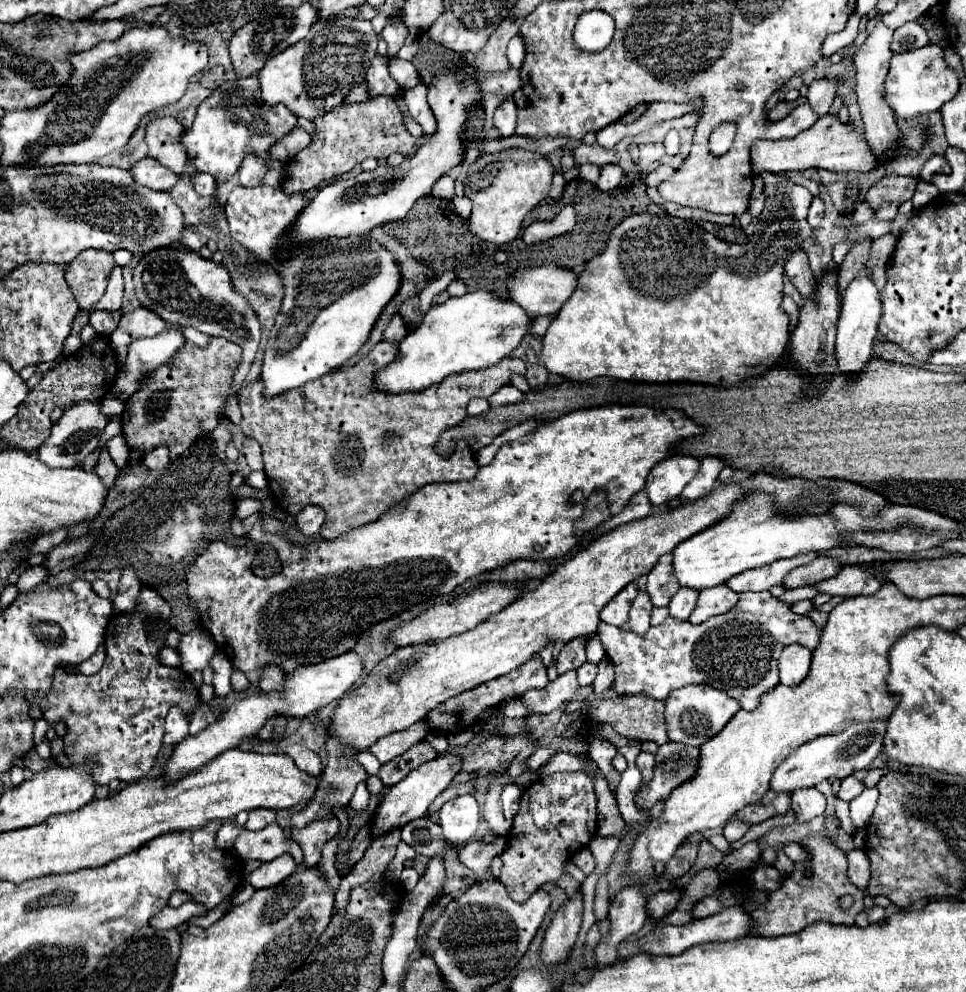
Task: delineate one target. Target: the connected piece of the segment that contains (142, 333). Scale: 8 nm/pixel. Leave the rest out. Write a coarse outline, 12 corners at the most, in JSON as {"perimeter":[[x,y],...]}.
{"perimeter":[[151,310],[123,314],[109,336],[117,360],[133,340],[159,334],[167,322]]}

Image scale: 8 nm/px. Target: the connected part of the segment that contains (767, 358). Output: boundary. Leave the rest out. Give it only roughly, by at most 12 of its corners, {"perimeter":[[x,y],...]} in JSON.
{"perimeter":[[765,174],[759,242],[637,214],[541,360],[733,386],[787,346],[813,194]]}

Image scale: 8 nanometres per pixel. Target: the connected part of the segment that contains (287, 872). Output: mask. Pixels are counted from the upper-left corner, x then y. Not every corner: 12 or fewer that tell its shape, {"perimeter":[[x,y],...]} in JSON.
{"perimeter":[[291,854],[257,868],[247,882],[273,888],[297,870]]}

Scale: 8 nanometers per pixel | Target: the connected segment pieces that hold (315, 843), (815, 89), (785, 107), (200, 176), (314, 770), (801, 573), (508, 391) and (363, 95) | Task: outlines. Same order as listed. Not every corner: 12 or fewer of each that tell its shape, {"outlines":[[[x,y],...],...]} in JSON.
{"outlines":[[[339,820],[309,822],[291,830],[301,846],[305,866],[313,868],[321,848],[339,832]],[[817,78],[807,100],[819,118],[829,112],[837,84]],[[805,98],[793,102],[779,102],[771,112],[769,120],[781,120],[799,104],[805,104]],[[211,174],[191,176],[199,196],[213,196],[217,184]],[[289,746],[289,754],[309,774],[321,774],[321,758],[299,746]],[[833,556],[789,572],[785,588],[819,584],[839,574],[843,564]],[[509,384],[489,398],[491,408],[517,404],[521,390]],[[367,83],[351,89],[344,102],[368,100]]]}

